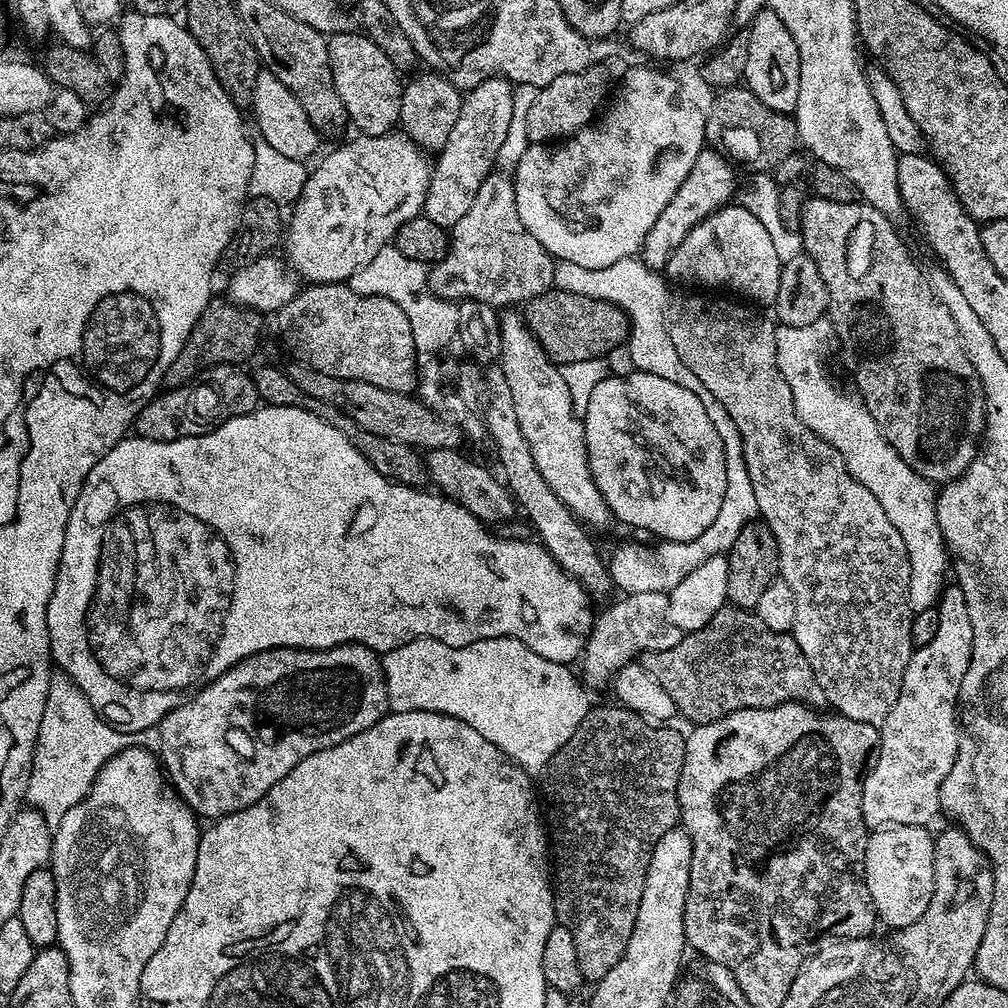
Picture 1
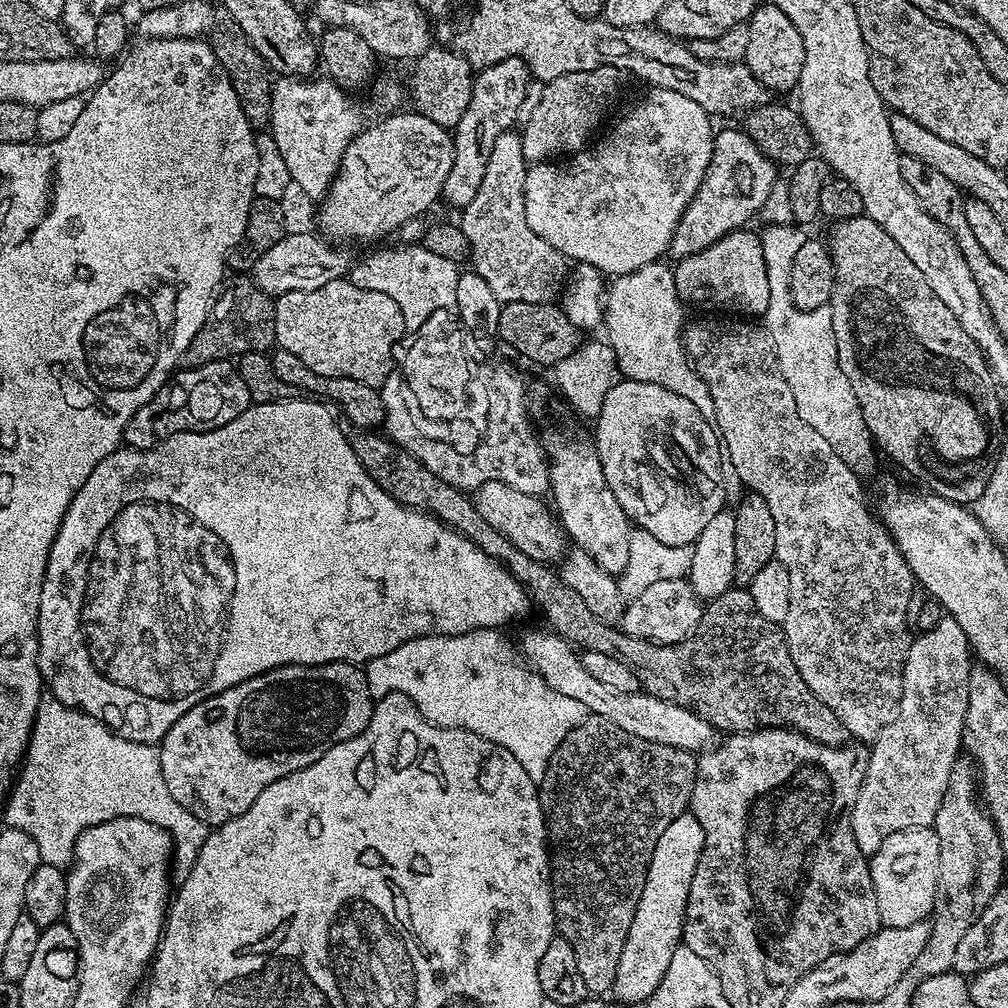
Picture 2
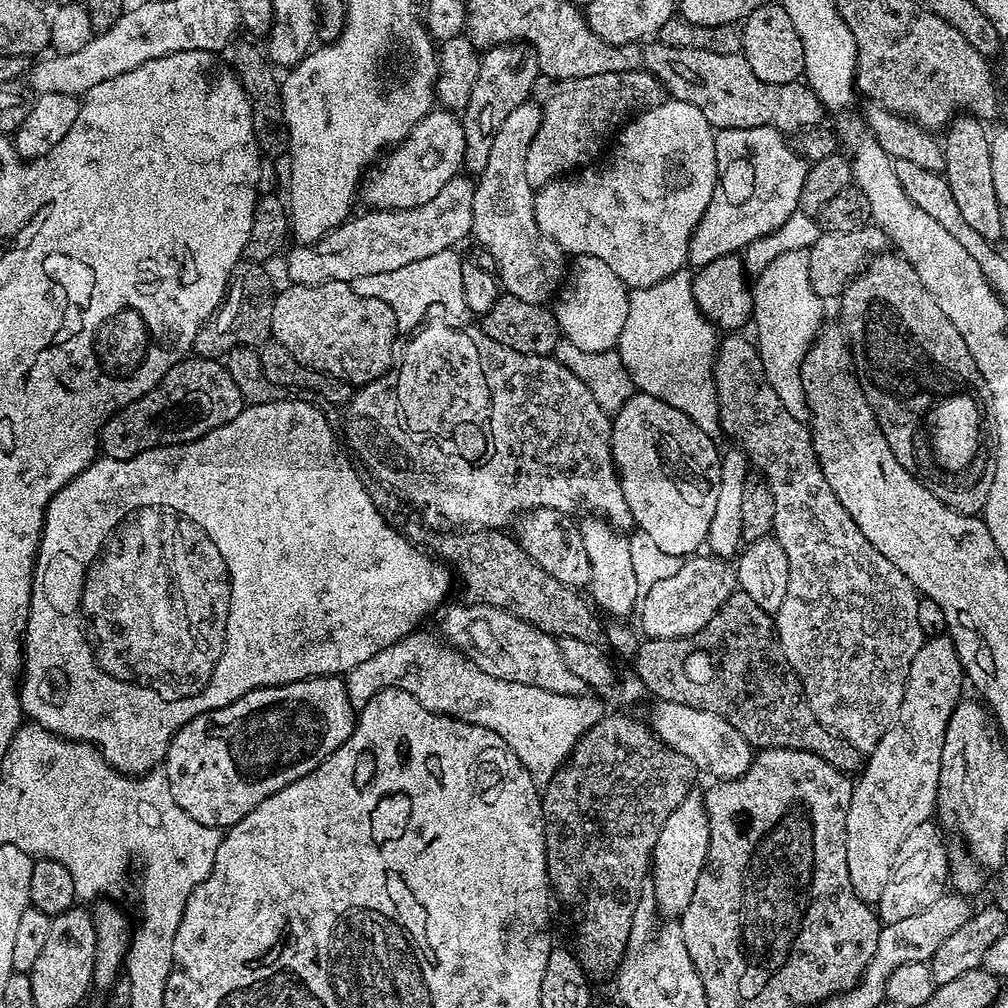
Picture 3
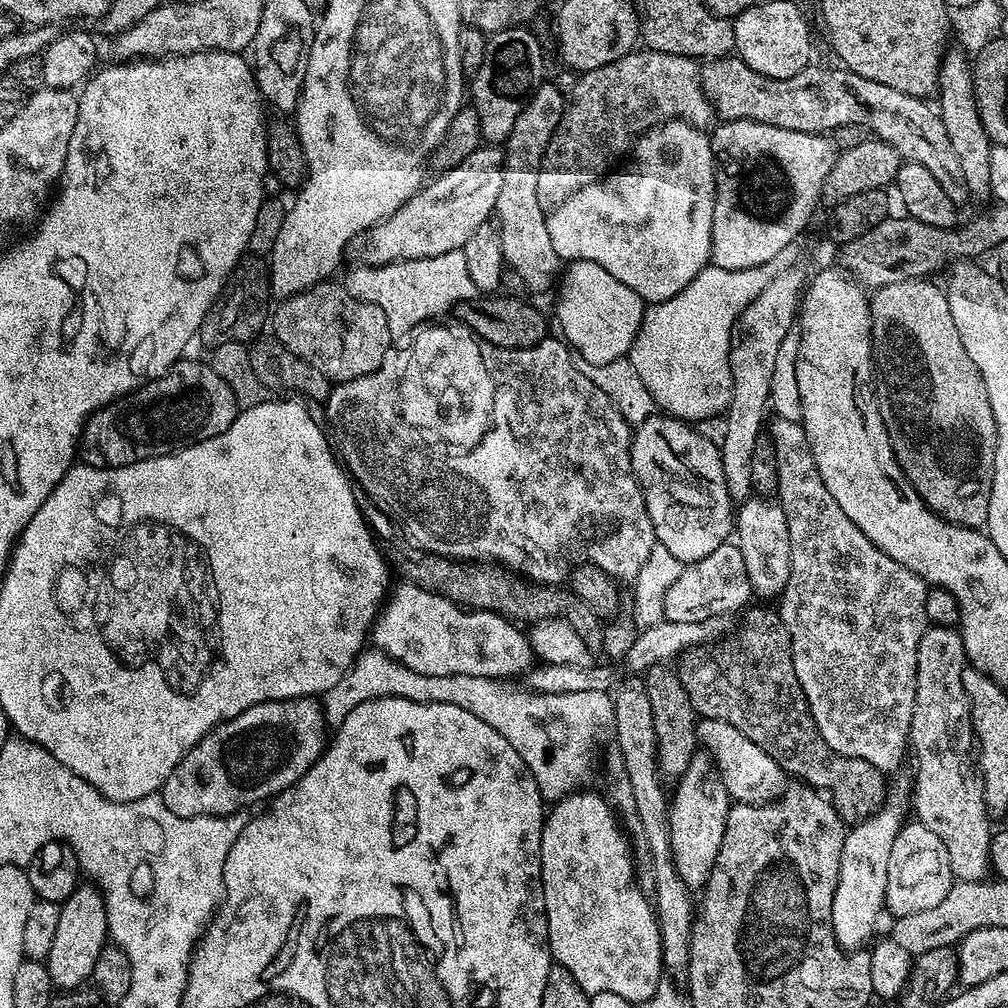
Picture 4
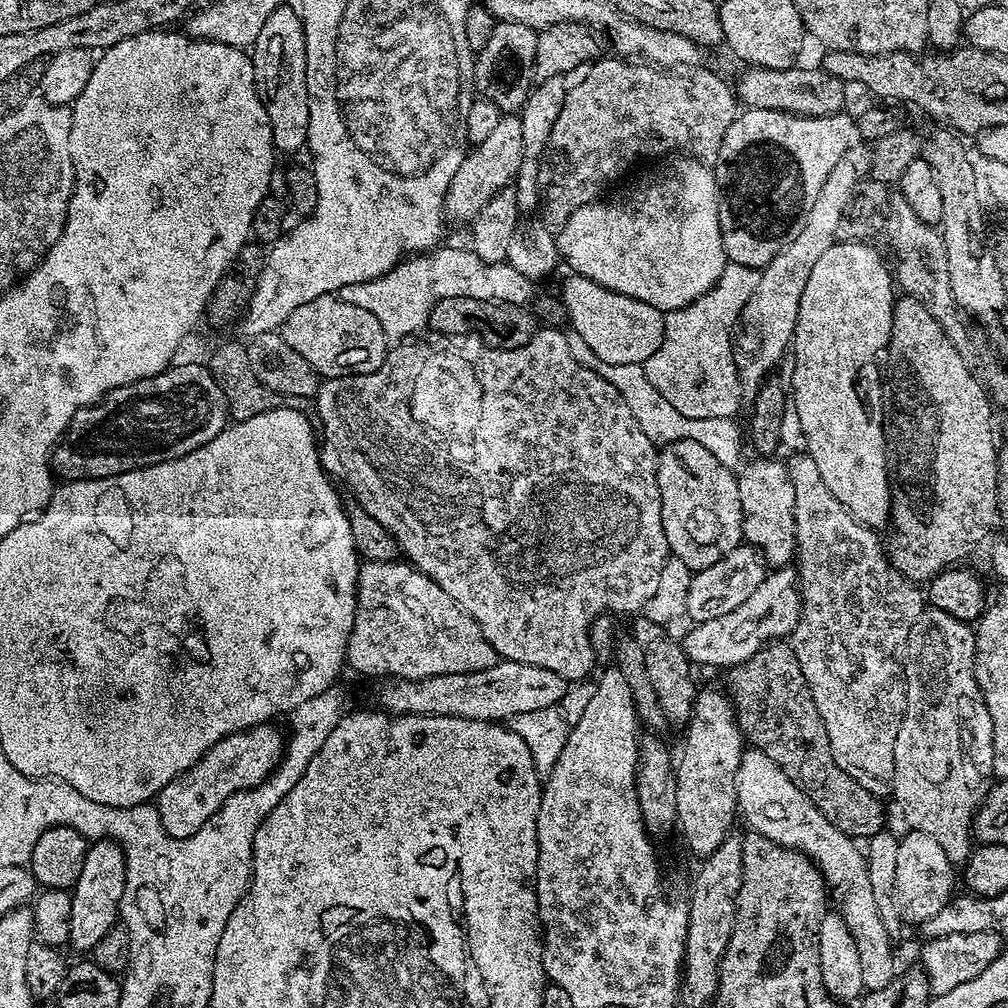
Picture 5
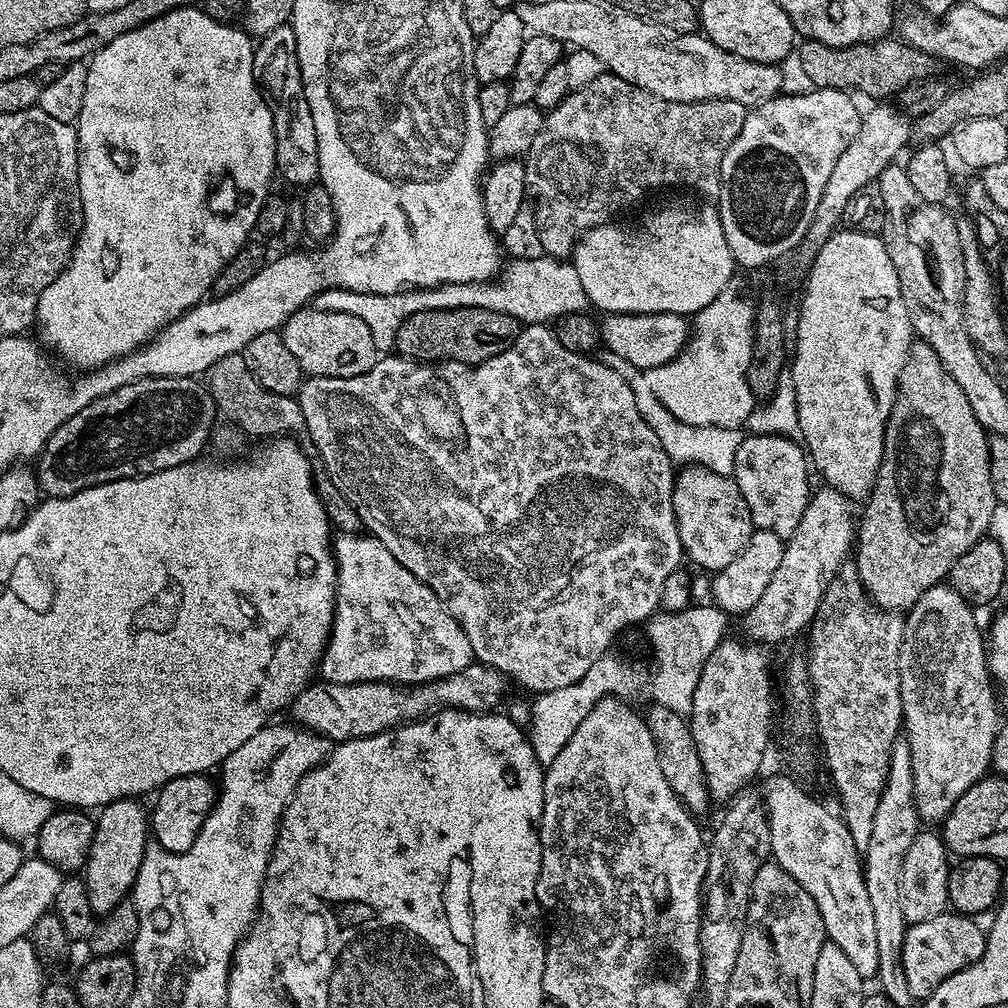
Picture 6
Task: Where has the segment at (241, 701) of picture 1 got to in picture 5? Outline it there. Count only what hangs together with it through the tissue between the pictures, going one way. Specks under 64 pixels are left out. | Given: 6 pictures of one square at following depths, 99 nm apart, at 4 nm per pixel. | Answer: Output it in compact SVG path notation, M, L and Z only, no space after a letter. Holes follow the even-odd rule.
M275 723L256 724L245 732L235 732L222 738L190 770L178 774L161 790L154 803L162 818L162 826L168 836L175 840L185 840L202 826L234 794L258 786L279 765L284 756L285 733L276 729Z

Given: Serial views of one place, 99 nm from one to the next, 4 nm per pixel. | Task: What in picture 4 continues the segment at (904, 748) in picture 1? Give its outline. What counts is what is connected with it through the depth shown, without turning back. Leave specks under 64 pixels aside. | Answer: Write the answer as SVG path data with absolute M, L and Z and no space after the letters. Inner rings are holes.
M900 784L893 792L891 789L885 795L884 803L873 816L847 829L832 907L832 933L836 945L844 949L845 953L851 954L863 949L873 939L872 927L875 926L880 912L885 911L884 895L886 874L890 866L890 850L894 850L894 838L904 827L906 823L904 811L907 813L909 808L909 785L907 788L906 785Z

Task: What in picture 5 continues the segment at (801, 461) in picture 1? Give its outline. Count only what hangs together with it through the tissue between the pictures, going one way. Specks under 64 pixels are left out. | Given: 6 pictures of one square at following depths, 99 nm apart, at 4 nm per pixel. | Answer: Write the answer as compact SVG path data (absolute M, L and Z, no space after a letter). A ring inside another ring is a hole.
M800 450L797 456L787 457L786 463L794 486L794 564L798 569L801 606L800 621L791 634L790 643L810 686L814 706L818 706L826 738L830 738L834 762L850 779L858 782L858 786L884 798L892 790L894 742L906 710L904 647L914 622L918 622L924 612L926 596L919 583L907 580L888 559L885 545L876 537L879 535L867 524L858 523L846 506L830 494L822 474L818 474L818 462L814 462L807 451Z

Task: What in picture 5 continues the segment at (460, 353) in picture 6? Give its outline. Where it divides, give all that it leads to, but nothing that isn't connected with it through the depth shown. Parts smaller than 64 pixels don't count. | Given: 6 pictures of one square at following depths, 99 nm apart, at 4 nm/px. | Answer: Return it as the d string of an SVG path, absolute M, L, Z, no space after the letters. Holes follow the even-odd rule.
M442 298L434 310L430 310L427 327L441 336L458 334L476 336L491 348L514 350L524 348L538 330L538 321L523 304L511 304L505 300L479 300L478 298Z

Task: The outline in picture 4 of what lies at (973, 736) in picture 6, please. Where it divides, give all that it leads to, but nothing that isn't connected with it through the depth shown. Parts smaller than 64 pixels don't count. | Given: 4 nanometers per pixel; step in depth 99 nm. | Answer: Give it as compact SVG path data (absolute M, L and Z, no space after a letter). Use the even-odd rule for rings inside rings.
M935 626L925 627L924 633L922 634L922 642L918 642L918 662L916 663L916 697L914 698L914 714L910 718L910 730L908 731L908 744L910 745L910 752L912 748L912 756L916 759L916 788L914 784L914 791L910 796L910 808L914 813L916 811L915 819L922 825L926 826L926 830L930 830L933 834L938 834L938 838L942 841L942 846L946 846L946 854L950 854L950 870L952 871L953 877L956 880L982 880L987 881L990 876L990 865L988 859L990 858L990 842L992 841L993 829L988 828L988 816L990 817L990 810L984 802L984 781L980 779L978 771L977 761L974 759L974 737L972 735L972 707L968 705L968 695L966 694L964 687L962 686L962 674L966 667L966 657L964 654L964 643L960 637L959 631L956 628L937 628Z

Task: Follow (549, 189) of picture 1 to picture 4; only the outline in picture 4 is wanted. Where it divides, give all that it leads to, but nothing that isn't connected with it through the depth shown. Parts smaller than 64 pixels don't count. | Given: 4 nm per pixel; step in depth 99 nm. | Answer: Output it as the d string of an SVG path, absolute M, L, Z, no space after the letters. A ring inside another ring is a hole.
M668 120L664 124L654 126L649 132L643 132L632 146L630 159L620 167L601 176L590 186L584 186L582 190L578 190L570 198L566 198L566 202L562 202L557 208L553 208L547 213L550 242L554 242L554 250L560 255L561 261L598 262L598 266L603 266L609 274L614 274L614 278L618 278L618 282L630 286L630 290L634 290L634 294L641 296L649 305L661 304L664 300L674 298L674 294L678 294L690 282L693 282L695 276L707 267L712 259L712 227L714 226L718 161L712 152L709 133L705 129L695 128L693 124L688 124L685 120Z

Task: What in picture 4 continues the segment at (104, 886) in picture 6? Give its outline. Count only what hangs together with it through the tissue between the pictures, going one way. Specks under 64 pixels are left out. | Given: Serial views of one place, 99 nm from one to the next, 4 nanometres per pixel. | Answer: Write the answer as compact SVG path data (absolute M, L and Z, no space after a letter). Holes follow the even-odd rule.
M81 883L60 905L58 931L46 961L53 985L60 990L75 990L92 980L92 971L99 952L109 943L108 919L104 905L104 893L95 883Z

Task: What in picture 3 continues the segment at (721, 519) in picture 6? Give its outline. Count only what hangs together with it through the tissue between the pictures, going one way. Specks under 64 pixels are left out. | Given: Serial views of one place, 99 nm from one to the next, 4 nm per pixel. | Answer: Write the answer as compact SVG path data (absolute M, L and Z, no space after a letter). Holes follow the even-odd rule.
M637 391L629 400L623 404L620 409L611 417L612 422L612 460L616 464L616 472L620 476L620 485L622 494L626 494L626 506L630 506L630 515L632 524L639 531L650 534L650 539L661 548L666 550L666 554L674 554L681 558L687 558L693 554L699 553L705 547L708 531L710 530L710 521L714 518L714 505L718 502L718 482L720 481L720 457L721 449L716 449L716 444L684 413L683 407L675 408L662 398L654 398L650 394Z

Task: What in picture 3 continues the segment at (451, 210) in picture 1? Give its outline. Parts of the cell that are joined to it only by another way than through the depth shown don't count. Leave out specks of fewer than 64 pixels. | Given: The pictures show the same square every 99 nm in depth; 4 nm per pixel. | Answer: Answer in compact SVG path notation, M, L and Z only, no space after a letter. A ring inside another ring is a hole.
M526 43L499 44L497 48L489 48L481 55L478 82L474 82L470 102L462 109L466 134L464 168L469 173L479 174L486 170L486 161L489 160L490 150L494 147L494 134L498 126L506 122L508 115L514 111L514 106L529 103L531 96L528 95L531 94L539 76L540 67L536 52Z

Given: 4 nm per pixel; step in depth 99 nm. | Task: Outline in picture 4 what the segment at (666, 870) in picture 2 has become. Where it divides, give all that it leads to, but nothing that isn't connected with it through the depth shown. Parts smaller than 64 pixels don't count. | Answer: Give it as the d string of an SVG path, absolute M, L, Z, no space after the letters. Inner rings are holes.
M708 754L693 756L690 766L686 766L675 784L676 793L671 793L668 814L673 862L682 882L691 890L700 890L708 883L710 870L718 858L718 850L722 850L730 797L720 772L714 767L714 761Z

